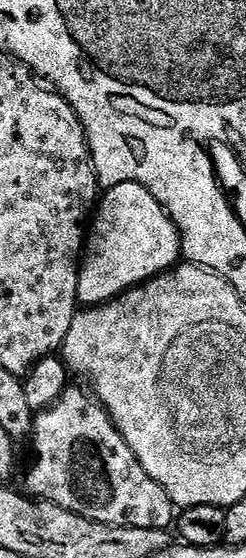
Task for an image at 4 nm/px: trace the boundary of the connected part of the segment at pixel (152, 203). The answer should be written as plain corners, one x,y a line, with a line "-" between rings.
124,181
104,190
91,221
91,232
87,237
81,271
77,274
77,300
82,306
104,305
136,285
143,285
151,278
158,277
160,273
170,272
182,260
183,233
171,213
169,218
168,212
170,213
170,210
163,204
162,198
154,190
140,185
138,181

